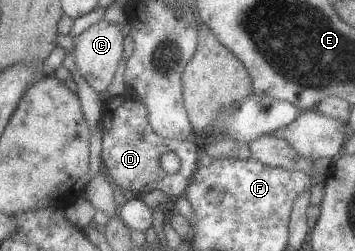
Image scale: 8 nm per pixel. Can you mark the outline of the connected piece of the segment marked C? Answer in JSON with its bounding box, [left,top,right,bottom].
[74,21,125,92]

